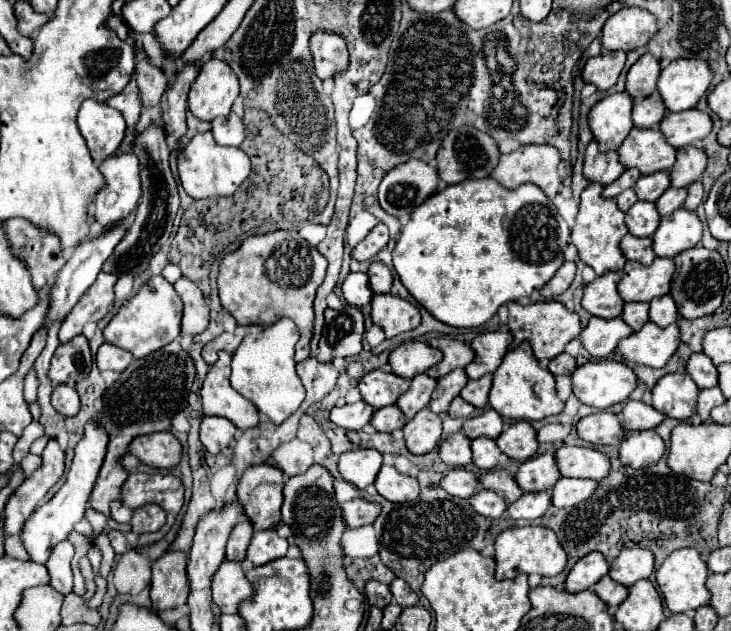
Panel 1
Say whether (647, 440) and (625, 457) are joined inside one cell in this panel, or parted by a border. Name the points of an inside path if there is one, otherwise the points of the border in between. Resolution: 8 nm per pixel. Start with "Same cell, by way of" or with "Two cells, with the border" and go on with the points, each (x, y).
Same cell, by way of (638, 442)

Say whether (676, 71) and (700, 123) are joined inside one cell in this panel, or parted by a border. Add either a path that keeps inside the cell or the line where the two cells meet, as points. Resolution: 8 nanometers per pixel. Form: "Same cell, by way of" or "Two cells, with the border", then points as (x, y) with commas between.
Two cells, with the border (668, 111), (672, 113), (679, 113), (680, 111), (687, 111), (688, 109), (696, 108)

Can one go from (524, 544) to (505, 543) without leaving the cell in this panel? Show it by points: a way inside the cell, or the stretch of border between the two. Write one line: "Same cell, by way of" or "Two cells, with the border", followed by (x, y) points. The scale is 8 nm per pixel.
Same cell, by way of (515, 546)

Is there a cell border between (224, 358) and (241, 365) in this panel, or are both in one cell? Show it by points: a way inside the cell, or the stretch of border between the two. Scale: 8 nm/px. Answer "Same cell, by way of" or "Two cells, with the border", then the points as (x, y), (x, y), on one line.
Two cells, with the border (232, 354), (230, 379), (232, 387), (242, 397), (251, 401), (262, 414), (262, 417)

